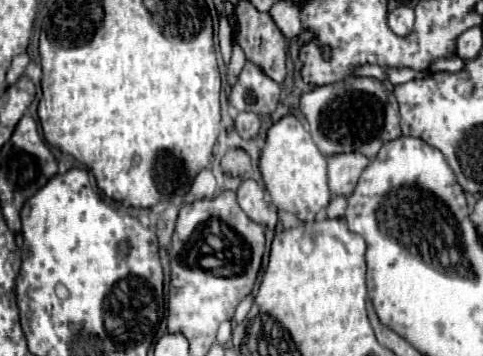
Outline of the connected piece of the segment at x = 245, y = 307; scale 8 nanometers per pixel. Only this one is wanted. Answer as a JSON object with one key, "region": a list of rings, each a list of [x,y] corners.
{"region":[[[248,295],[246,299],[242,299],[242,303],[236,307],[236,315],[234,315],[234,321],[236,321],[236,323],[242,323],[242,321],[246,319],[252,303],[254,303],[254,301],[252,301],[252,295]]]}

